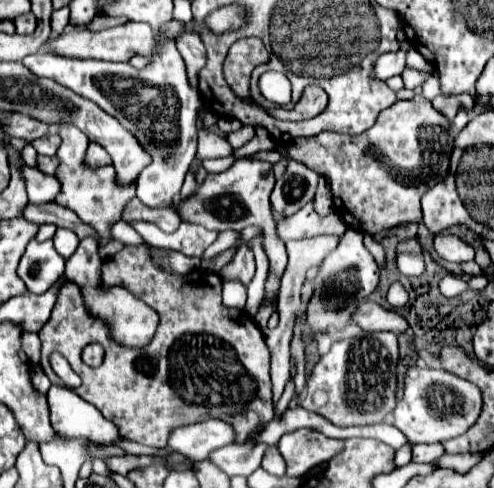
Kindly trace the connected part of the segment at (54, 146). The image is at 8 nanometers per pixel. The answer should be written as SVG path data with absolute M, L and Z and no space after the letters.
M51 131L47 137L35 139L31 145L35 147L35 151L37 151L39 155L49 155L49 157L51 157L51 155L55 155L57 149L59 149L59 135L57 135L55 131Z

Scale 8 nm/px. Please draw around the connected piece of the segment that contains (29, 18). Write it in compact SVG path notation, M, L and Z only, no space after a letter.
M27 13L27 15L15 19L15 27L17 27L19 35L31 35L37 27L37 19L35 19L33 13Z

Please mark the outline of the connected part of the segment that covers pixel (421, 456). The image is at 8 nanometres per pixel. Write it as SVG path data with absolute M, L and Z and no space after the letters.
M435 443L435 445L415 445L413 447L413 461L417 461L417 463L437 461L443 455L445 455L445 449L443 449L441 443Z

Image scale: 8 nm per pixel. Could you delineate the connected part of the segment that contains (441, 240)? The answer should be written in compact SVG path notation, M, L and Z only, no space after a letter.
M439 233L435 237L435 251L447 261L471 261L471 245L451 233Z

